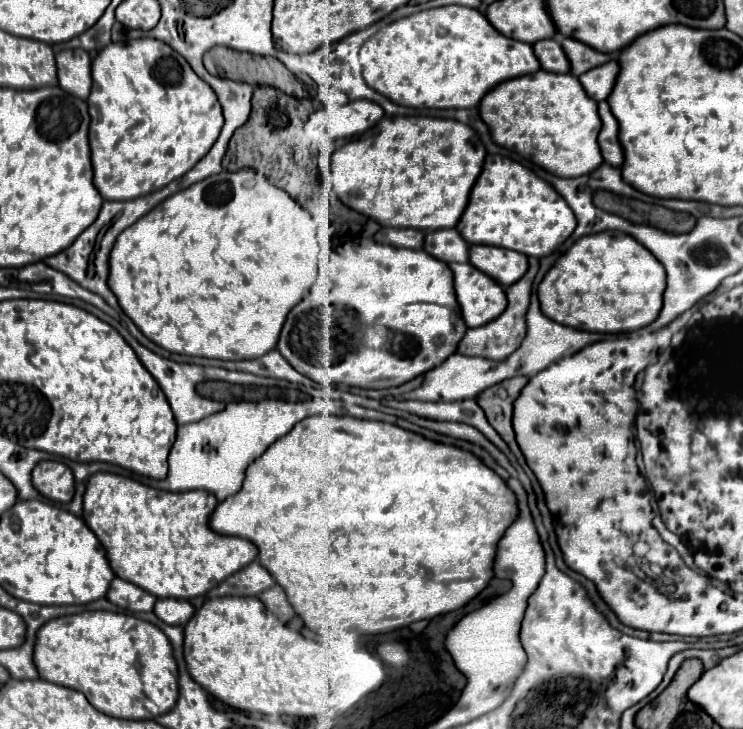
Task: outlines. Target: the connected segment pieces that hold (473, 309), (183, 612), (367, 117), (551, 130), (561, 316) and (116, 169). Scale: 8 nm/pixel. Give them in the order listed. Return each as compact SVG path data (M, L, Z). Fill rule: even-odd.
M450 264L450 270L454 274L460 312L468 328L484 326L504 312L508 304L506 292L496 280L484 276L484 272L472 268L472 264Z
M158 598L154 604L154 614L166 624L184 626L194 616L194 612L196 608L192 606L192 602L180 598Z
M354 100L346 106L320 112L322 114L312 114L312 120L308 120L308 128L318 128L318 132L324 130L332 140L364 134L384 116L384 110L372 100Z
M538 70L506 80L484 96L480 102L480 116L496 144L556 176L576 178L594 172L604 162L600 160L600 148L596 148L596 132L600 132L596 102L572 74Z
M622 232L588 234L576 240L556 264L548 270L538 286L538 300L542 312L558 324L570 328L584 328L588 332L632 332L652 324L662 310L662 294L666 288L666 272L662 264L638 240Z
M138 38L138 40L108 44L104 50L100 50L100 54L92 62L92 80L94 80L92 82L92 92L88 96L88 110L90 110L90 116L92 116L92 122L90 122L90 150L92 150L92 168L94 168L94 186L98 188L100 196L104 200L134 200L138 196L160 190L166 184L170 184L172 180L184 176L200 158L204 158L208 154L208 150L218 140L220 130L224 126L222 106L216 100L216 92L212 92L212 88L204 80L200 80L200 76L196 76L196 72L192 72L190 64L184 60L184 56L176 54L176 50L172 50L168 44L164 44L156 38Z

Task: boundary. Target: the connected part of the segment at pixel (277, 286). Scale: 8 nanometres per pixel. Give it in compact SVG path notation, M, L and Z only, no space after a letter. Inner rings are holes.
M242 168L238 172L220 172L214 176L208 176L186 190L180 190L166 198L162 204L158 204L154 210L150 210L144 218L140 218L136 224L126 228L118 238L110 252L110 278L108 286L116 294L120 306L124 312L134 320L134 324L142 330L142 334L152 340L154 344L162 346L164 350L186 354L186 356L202 356L202 358L218 358L218 360L246 360L262 356L264 352L270 352L276 342L278 334L282 330L282 324L288 316L288 312L306 296L310 286L314 284L318 274L318 240L316 240L316 220L298 206L288 192L272 186L266 176L254 168Z

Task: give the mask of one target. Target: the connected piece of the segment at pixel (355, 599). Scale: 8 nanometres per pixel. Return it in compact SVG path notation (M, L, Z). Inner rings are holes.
M320 414L304 418L300 424L296 424L296 428L292 428L292 432L288 432L288 436L276 440L276 444L272 444L264 456L252 462L252 466L246 470L244 488L220 502L212 518L212 528L216 532L248 538L258 546L260 564L272 572L276 582L286 590L290 604L310 630L336 626L342 630L356 630L360 634L384 634L410 626L416 620L430 620L440 614L458 610L488 586L490 578L494 576L496 544L508 530L508 524L516 522L516 494L494 470L490 470L478 456L464 448L440 444L386 422Z

